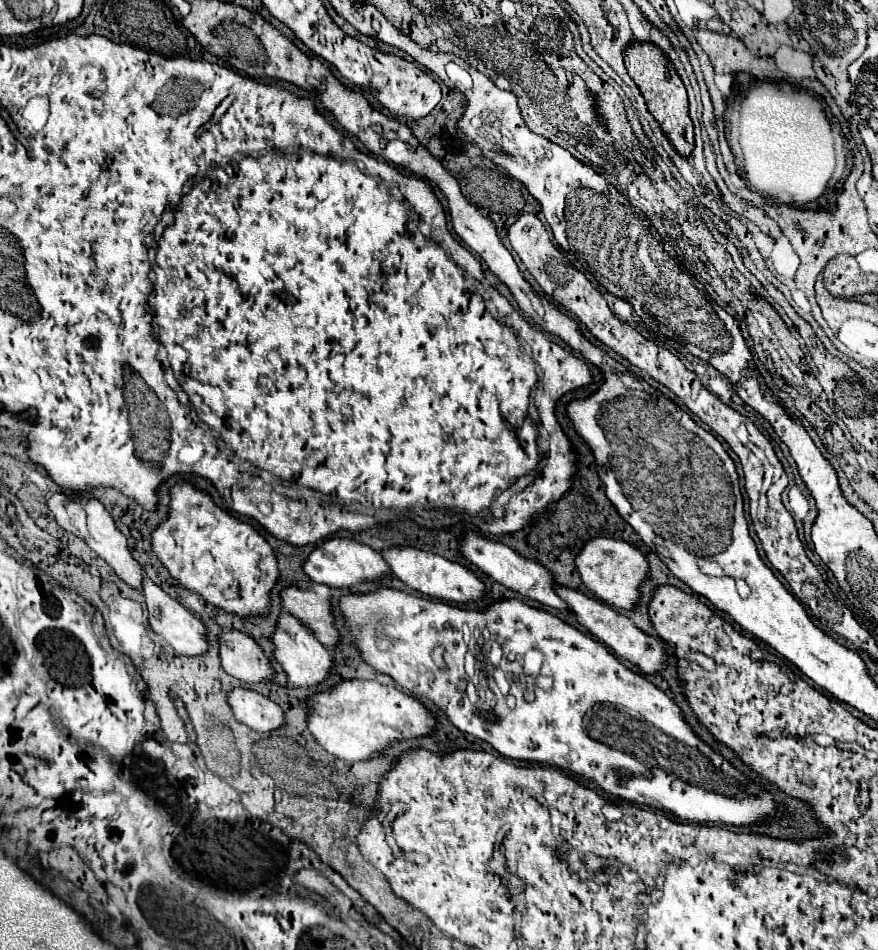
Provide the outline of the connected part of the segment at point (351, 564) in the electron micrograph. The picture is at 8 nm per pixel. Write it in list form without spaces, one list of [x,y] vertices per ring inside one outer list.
[[[329,538],[325,542],[321,542],[303,562],[303,570],[305,574],[325,586],[337,586],[337,588],[349,588],[361,580],[375,580],[381,578],[383,574],[389,572],[389,566],[383,562],[383,558],[379,556],[379,552],[375,552],[373,548],[357,542],[357,540],[349,540],[349,538]]]

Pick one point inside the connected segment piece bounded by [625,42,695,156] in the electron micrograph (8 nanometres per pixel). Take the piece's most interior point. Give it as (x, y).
(665, 95)

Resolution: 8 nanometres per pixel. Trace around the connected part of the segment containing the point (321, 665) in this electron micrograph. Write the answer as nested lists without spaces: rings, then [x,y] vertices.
[[[283,612],[275,624],[271,634],[271,644],[275,646],[275,660],[281,664],[287,674],[287,682],[293,686],[315,686],[319,684],[331,670],[331,654],[329,650],[313,638],[313,634],[291,614]]]

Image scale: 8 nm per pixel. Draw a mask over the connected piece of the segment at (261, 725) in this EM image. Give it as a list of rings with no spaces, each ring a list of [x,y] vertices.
[[[241,686],[233,688],[227,692],[227,704],[235,720],[247,724],[257,732],[267,734],[283,726],[283,710],[255,690],[241,688]]]

